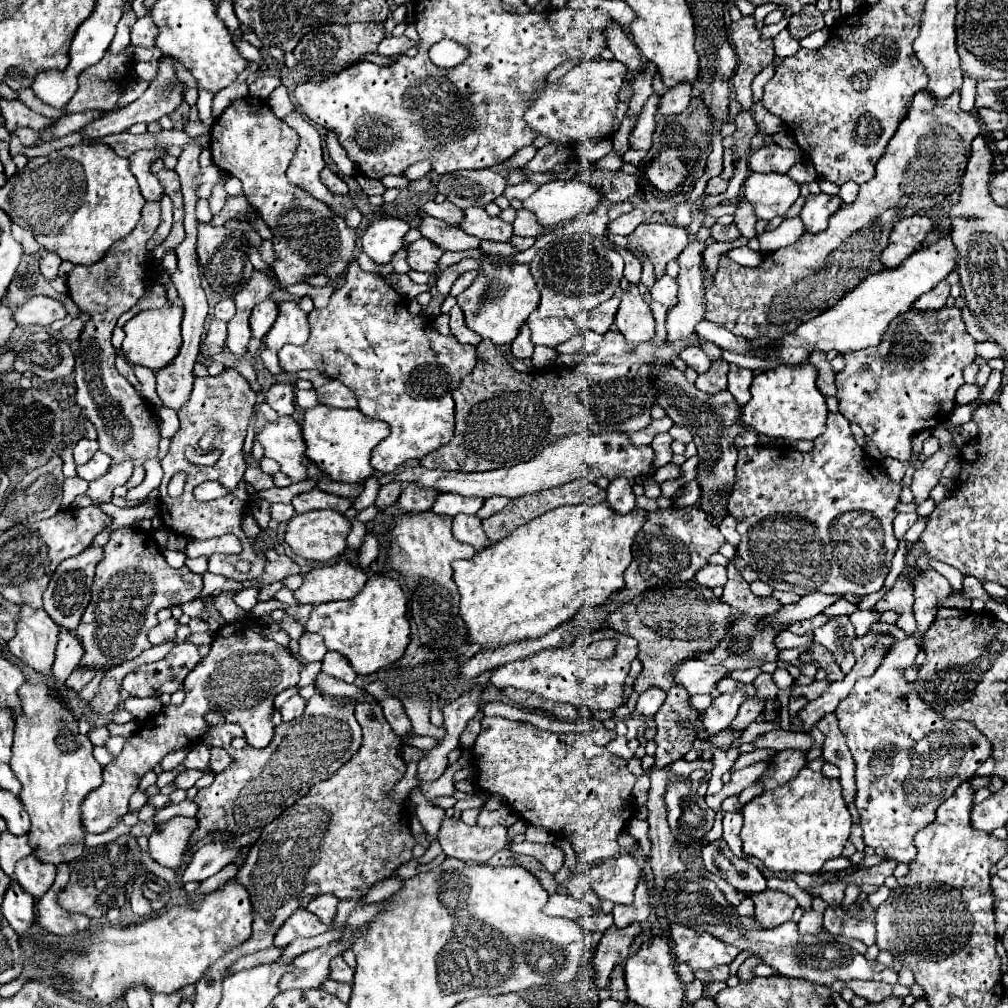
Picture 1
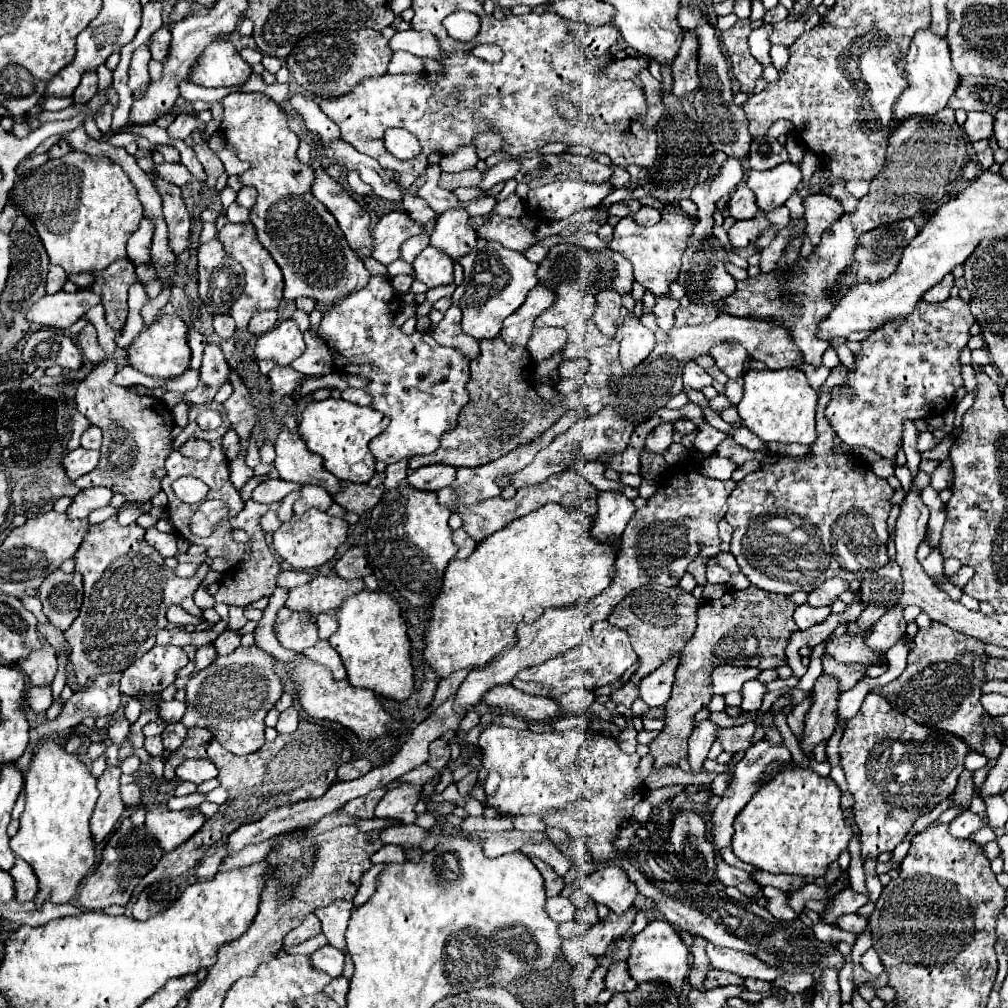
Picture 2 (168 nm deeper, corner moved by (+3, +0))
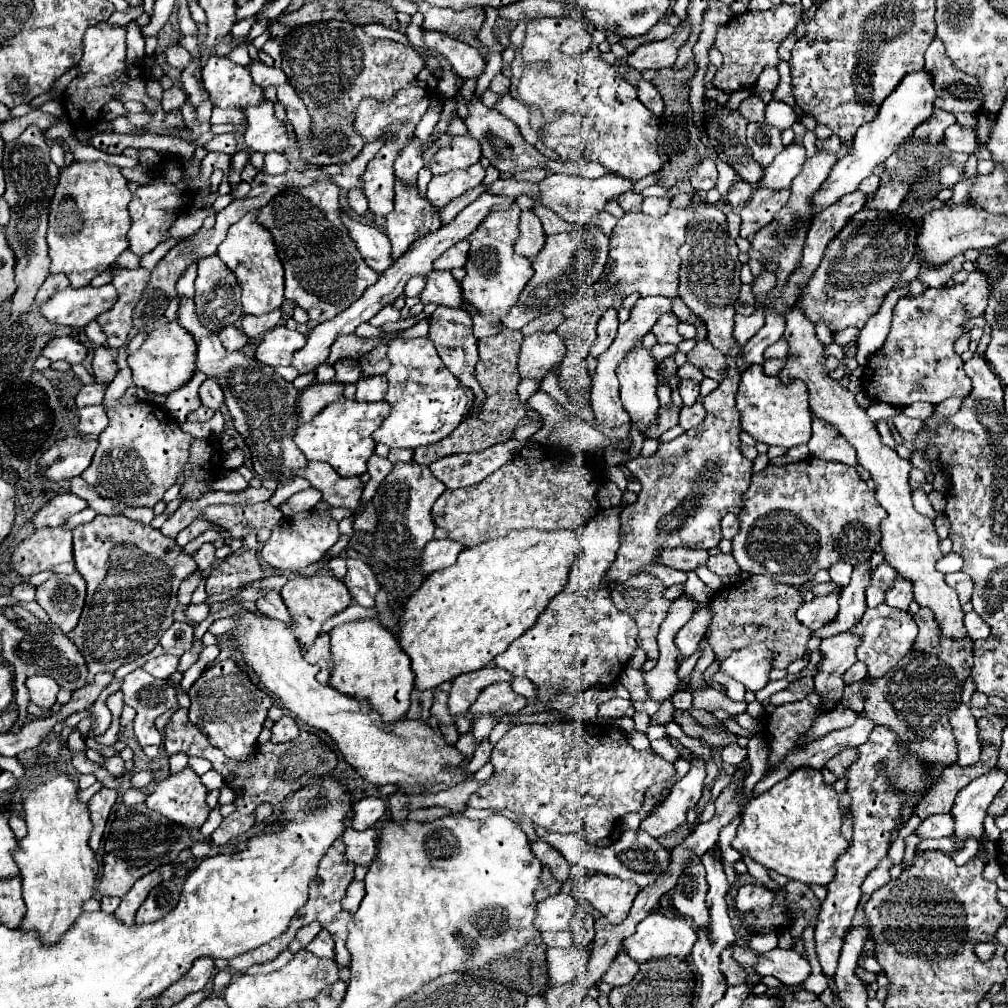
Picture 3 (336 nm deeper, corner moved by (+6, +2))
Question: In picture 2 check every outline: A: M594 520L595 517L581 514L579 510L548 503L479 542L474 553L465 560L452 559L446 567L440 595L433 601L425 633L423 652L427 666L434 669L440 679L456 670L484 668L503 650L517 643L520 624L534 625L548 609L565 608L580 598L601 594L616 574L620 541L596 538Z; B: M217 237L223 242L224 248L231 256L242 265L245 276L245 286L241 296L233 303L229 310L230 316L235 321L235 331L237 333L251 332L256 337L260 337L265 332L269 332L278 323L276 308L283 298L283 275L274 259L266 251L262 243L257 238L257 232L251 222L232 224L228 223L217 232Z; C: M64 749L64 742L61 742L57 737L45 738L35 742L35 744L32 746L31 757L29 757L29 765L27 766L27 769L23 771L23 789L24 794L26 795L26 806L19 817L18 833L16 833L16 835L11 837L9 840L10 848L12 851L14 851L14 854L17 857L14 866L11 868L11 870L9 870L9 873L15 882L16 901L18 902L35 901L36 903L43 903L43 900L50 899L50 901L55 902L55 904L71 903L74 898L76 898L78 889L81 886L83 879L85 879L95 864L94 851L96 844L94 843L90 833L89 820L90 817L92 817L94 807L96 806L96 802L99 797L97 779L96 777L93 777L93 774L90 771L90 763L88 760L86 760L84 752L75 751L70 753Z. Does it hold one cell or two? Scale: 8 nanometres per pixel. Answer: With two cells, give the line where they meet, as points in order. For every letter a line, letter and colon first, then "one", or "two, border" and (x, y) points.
A: one
B: two, border (275, 309), (261, 308), (257, 311), (248, 320), (247, 331)
C: two, border (17, 858), (23, 859), (31, 867), (37, 878), (38, 890), (34, 898), (35, 900)

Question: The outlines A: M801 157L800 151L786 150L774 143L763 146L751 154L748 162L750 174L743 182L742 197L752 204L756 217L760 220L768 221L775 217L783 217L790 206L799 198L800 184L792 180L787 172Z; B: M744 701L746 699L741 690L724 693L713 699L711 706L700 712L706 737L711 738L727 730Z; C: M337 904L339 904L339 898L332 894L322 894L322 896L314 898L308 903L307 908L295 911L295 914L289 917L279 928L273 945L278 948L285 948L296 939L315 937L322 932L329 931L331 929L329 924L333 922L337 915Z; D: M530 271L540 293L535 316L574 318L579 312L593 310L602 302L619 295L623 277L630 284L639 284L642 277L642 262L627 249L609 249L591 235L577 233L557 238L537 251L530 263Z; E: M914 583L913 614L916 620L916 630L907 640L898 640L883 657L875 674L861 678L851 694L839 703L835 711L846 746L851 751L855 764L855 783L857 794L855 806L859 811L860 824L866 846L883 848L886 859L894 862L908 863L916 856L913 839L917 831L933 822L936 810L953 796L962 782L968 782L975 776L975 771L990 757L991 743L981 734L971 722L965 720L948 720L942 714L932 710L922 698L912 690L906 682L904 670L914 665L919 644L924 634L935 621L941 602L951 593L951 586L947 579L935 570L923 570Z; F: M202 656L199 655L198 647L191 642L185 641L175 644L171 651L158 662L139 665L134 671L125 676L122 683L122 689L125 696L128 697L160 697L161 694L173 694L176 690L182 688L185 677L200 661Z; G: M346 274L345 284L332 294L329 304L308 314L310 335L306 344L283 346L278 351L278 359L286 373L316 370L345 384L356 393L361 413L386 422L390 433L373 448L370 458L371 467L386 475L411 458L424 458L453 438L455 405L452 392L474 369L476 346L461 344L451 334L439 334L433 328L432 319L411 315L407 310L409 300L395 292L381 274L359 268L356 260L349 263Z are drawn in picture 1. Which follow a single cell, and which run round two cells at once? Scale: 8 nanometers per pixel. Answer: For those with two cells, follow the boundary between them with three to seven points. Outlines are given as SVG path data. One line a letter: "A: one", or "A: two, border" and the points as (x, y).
A: two, border (750, 171), (768, 172), (786, 174)
B: one
C: two, border (305, 908), (317, 917), (328, 926)
D: two, border (615, 251), (623, 260), (624, 276)
E: one
F: one
G: one

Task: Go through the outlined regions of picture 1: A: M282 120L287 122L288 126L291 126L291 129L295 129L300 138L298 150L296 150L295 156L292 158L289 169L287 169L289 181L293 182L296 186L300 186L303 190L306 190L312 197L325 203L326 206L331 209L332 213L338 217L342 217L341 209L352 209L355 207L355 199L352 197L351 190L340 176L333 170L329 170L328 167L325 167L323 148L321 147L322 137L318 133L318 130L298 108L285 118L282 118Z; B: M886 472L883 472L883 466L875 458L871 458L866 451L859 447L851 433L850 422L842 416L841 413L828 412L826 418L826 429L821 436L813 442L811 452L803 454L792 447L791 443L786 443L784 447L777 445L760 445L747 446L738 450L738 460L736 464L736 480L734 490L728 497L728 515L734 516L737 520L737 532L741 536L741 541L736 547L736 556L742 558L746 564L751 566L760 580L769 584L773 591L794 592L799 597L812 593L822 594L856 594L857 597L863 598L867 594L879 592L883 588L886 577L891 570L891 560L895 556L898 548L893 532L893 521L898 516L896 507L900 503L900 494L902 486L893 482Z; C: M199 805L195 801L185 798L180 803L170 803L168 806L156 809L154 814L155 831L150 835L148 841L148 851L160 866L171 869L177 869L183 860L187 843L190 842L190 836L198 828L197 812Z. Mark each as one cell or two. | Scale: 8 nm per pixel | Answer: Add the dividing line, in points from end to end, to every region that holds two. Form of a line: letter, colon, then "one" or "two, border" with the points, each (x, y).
A: two, border (325, 167), (320, 172), (322, 183), (332, 192), (350, 193)
B: one
C: two, border (195, 817), (177, 815), (160, 821), (156, 825)

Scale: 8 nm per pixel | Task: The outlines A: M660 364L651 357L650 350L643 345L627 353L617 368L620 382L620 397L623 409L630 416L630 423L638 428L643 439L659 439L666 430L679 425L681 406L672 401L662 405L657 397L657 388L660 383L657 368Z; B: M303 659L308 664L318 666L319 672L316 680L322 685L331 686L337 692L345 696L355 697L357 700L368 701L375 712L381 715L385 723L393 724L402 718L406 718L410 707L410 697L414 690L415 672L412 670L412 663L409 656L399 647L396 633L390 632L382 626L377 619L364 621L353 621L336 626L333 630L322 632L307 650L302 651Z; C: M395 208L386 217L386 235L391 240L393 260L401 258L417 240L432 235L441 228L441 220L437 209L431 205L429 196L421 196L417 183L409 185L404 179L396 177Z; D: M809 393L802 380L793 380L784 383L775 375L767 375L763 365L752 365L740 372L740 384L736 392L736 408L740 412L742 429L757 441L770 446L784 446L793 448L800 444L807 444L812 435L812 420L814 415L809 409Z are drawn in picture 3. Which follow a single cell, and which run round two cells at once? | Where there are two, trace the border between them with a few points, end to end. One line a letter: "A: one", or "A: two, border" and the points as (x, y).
A: two, border (662, 405), (659, 408), (657, 422), (648, 432), (649, 437)
B: two, border (330, 633), (329, 651), (332, 670), (328, 678), (328, 684)
C: one
D: one

